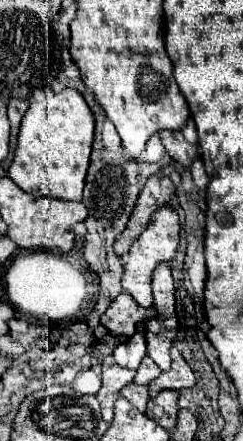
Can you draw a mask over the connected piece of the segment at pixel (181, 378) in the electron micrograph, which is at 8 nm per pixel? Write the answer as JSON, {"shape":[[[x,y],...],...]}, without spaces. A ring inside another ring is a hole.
{"shape":[[[171,348],[171,358],[173,358],[171,368],[167,372],[161,372],[161,376],[149,384],[149,396],[157,396],[165,388],[181,390],[181,388],[189,388],[195,384],[193,370],[189,368],[189,364],[185,362],[185,358],[181,356],[177,348]]]}

